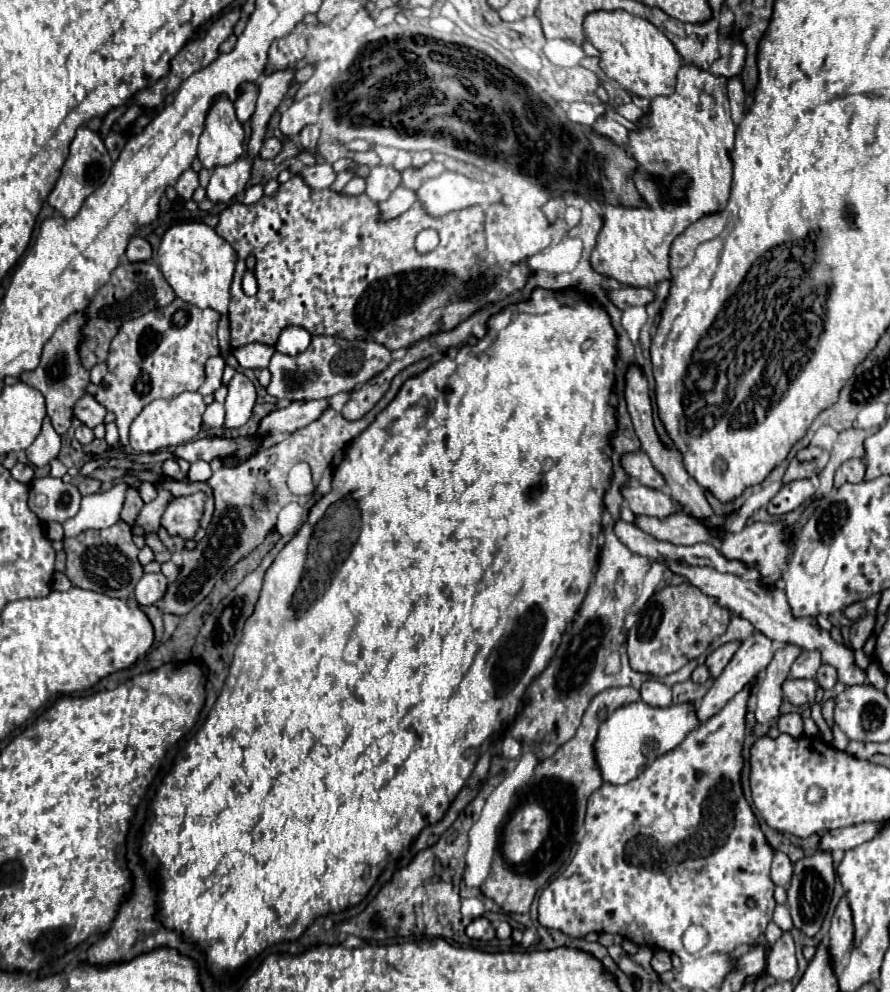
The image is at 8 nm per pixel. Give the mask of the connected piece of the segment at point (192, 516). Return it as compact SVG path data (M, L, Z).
M194 493L188 497L178 497L174 499L164 515L162 515L162 525L168 529L170 535L180 535L184 539L192 539L196 529L200 527L198 521L204 511L204 493Z

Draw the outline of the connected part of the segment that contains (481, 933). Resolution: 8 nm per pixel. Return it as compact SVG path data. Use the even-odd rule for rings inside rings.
M474 919L468 927L466 927L466 935L470 939L478 939L478 941L490 941L496 937L494 927L490 925L488 919Z

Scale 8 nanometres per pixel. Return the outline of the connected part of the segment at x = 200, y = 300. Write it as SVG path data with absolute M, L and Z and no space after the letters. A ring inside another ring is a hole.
M180 223L170 227L158 249L158 263L176 297L200 309L214 309L222 315L228 313L236 253L212 227L204 223Z

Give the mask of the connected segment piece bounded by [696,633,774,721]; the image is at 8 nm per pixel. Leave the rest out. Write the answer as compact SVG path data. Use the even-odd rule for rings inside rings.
M754 633L754 635L750 635L748 639L744 639L744 641L740 643L740 649L738 649L736 655L732 657L732 661L726 665L726 669L722 671L722 675L714 681L714 685L710 687L710 691L708 691L708 693L704 695L704 699L700 701L700 705L698 705L698 709L696 709L698 719L700 719L700 721L706 721L706 719L710 719L712 715L716 715L736 693L740 693L740 691L756 677L756 673L766 671L766 667L768 667L768 663L772 661L772 657L774 657L772 641L770 641L766 635Z

